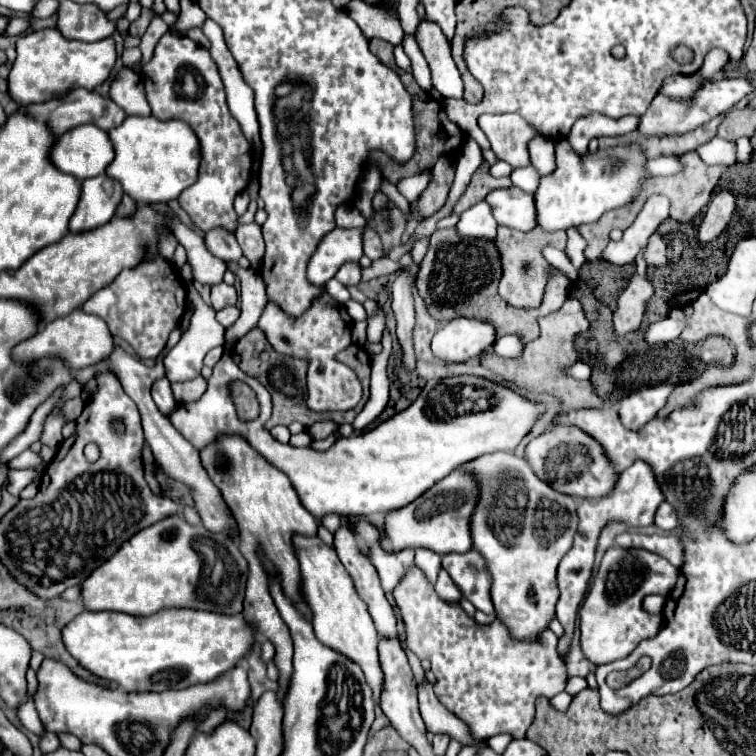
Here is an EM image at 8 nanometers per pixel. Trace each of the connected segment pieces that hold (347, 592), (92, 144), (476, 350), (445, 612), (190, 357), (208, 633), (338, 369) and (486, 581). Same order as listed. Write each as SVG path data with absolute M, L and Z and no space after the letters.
M295 537L293 539L297 557L301 561L301 577L303 577L303 595L313 611L313 629L317 639L351 659L361 667L365 673L365 681L373 691L373 701L379 705L381 703L381 693L383 693L383 669L379 663L379 635L373 625L373 619L367 611L367 605L359 599L351 575L345 571L343 563L339 561L337 553L327 547L319 537Z
M77 125L77 127L69 129L67 133L59 135L55 139L55 143L51 145L49 155L51 155L49 161L53 163L53 167L57 167L63 173L73 175L77 181L83 181L83 179L105 173L105 167L115 157L113 145L111 145L109 137L107 137L107 133L103 129L95 129L95 125Z
M455 319L445 323L433 337L433 355L447 363L465 363L479 357L495 339L495 329L475 319Z
M413 567L413 569L405 575L405 581L395 587L393 595L395 595L395 599L397 599L397 605L401 607L401 615L403 615L403 621L405 621L405 629L407 629L407 647L409 647L417 657L431 661L431 671L435 673L435 679L437 679L437 681L433 683L433 689L435 689L437 699L439 699L451 713L455 713L459 719L467 721L467 725L471 725L471 731L475 733L475 737L479 737L479 739L489 739L489 737L493 737L493 735L507 733L507 735L511 735L513 739L525 739L527 729L529 729L529 725L531 725L531 717L533 717L533 713L535 713L535 699L537 699L539 695L543 695L543 697L555 697L557 693L561 693L561 691L565 689L565 683L567 683L567 665L565 665L565 659L563 659L563 657L559 655L559 651L557 651L558 637L553 631L547 629L547 631L539 637L537 643L521 643L521 641L513 639L513 637L507 633L507 627L505 627L503 623L499 623L497 619L495 619L491 625L479 625L479 623L475 623L475 619L471 619L459 605L449 605L449 603L441 601L441 599L435 595L433 587L427 583L425 575L423 575L417 567Z
M193 285L187 287L187 297L189 297L189 299L193 301L193 305L195 305L195 313L193 313L193 317L191 317L189 329L185 331L185 335L181 337L181 341L179 341L179 343L167 353L167 357L163 359L165 371L167 371L167 379L169 379L171 383L189 381L191 377L199 375L199 371L201 371L201 367L203 367L203 357L205 357L205 353L207 353L209 349L213 349L215 345L223 345L223 333L225 333L225 329L217 323L217 319L215 319L215 309L203 301L203 297L199 295L199 291L197 291Z
M163 609L149 617L135 617L127 613L85 611L61 629L65 649L81 667L91 671L95 677L117 683L127 693L167 691L183 689L197 683L213 681L217 675L233 669L251 649L255 629L243 621L241 615L219 617L219 613L199 613L193 609Z
M323 293L321 297L315 297L311 307L299 315L293 317L285 313L275 301L269 301L263 309L263 315L257 323L257 327L265 333L271 347L281 353L295 359L307 361L307 407L313 411L347 411L353 409L361 399L361 383L357 375L337 361L337 353L343 351L347 345L351 345L351 317L345 309L345 305L337 303L331 295Z
M447 553L443 555L441 565L451 575L465 599L469 599L479 611L493 613L489 599L491 577L487 577L487 569L483 569L483 557L479 557L479 553Z

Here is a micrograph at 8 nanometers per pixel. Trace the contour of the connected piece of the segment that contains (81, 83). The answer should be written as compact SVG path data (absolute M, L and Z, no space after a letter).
M47 27L23 35L17 41L17 53L21 55L17 55L9 73L9 95L17 105L43 103L53 97L61 97L63 93L77 87L93 91L109 79L117 61L113 37L95 43L85 43L63 37L57 27Z

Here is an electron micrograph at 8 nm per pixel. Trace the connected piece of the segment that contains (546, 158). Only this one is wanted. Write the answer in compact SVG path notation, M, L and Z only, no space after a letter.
M535 137L529 143L529 155L531 155L531 165L541 175L547 175L555 169L555 143L551 139Z

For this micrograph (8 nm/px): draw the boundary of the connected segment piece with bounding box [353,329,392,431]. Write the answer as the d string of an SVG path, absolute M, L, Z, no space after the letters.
M388 329L382 334L381 344L383 351L373 357L373 373L371 373L371 397L365 403L363 411L355 417L353 429L361 431L365 429L387 405L389 401L389 377L387 377L387 361L391 355L392 339Z

